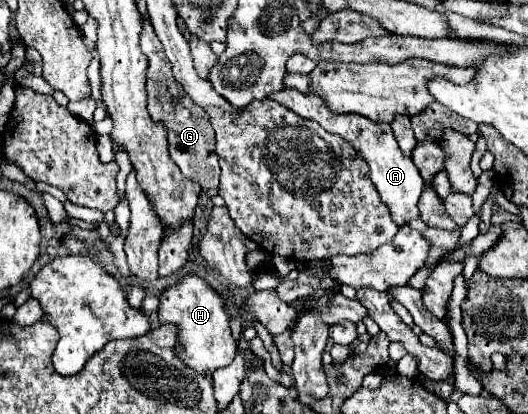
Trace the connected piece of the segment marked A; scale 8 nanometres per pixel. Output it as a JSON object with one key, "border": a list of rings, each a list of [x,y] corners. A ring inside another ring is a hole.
{"border":[[[284,87],[282,91],[272,93],[272,99],[278,101],[280,105],[284,105],[286,109],[294,111],[296,115],[320,123],[326,131],[342,135],[356,149],[356,153],[368,163],[370,179],[372,179],[376,191],[380,193],[382,203],[388,205],[392,219],[400,227],[408,225],[412,219],[420,217],[418,199],[420,199],[422,189],[424,189],[424,179],[420,177],[420,173],[418,173],[416,165],[412,163],[412,159],[402,155],[402,151],[400,151],[400,147],[398,147],[398,143],[396,143],[396,139],[392,135],[390,125],[376,123],[372,119],[364,119],[364,115],[346,115],[346,113],[344,115],[336,115],[336,113],[328,111],[328,105],[324,103],[324,99],[320,99],[316,95],[300,93],[300,91],[290,89],[290,87]]]}

